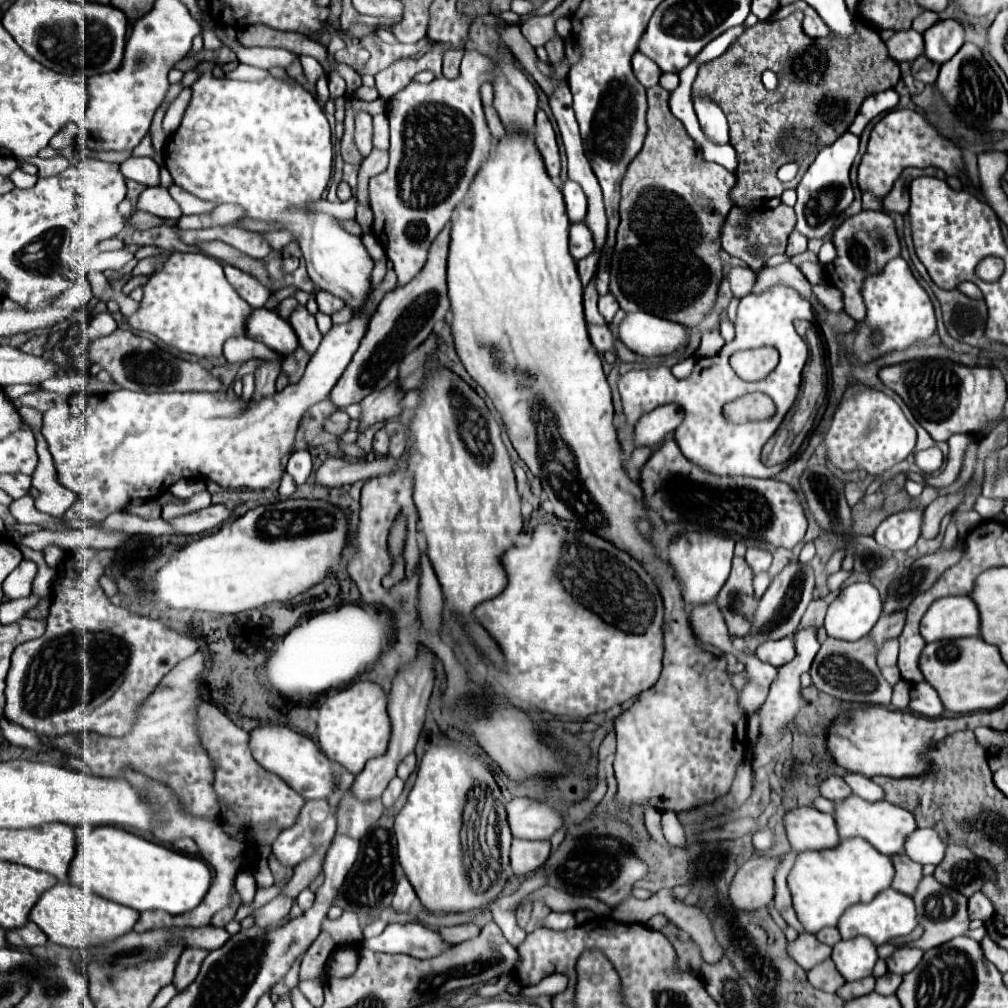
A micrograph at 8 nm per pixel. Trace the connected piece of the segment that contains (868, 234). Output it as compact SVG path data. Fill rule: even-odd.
M863 210L855 216L849 216L841 226L833 232L833 244L837 250L837 258L833 260L833 284L843 292L845 312L861 322L865 318L865 304L861 298L861 282L867 274L881 270L891 258L899 256L901 246L895 232L893 220L885 212L871 212Z

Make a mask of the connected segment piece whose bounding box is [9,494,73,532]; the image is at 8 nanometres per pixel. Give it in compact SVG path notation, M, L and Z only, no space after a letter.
M23 496L19 500L15 500L11 506L11 514L23 522L23 524L37 524L41 528L47 528L47 530L73 530L71 526L67 526L61 518L55 518L55 516L49 516L45 512L39 512L35 508L35 498L33 496Z

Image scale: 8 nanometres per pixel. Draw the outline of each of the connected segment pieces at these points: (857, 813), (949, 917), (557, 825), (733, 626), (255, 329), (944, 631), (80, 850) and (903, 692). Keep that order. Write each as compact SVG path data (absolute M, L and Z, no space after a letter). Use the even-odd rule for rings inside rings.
M849 796L841 804L837 804L835 822L837 822L841 838L863 838L873 848L883 852L885 856L901 854L907 836L913 834L915 828L917 828L917 822L915 822L915 818L913 818L913 814L909 810L899 808L899 806L895 806L895 804L887 802L887 800L883 800L883 802L867 802L863 798L859 798L859 796Z
M925 876L913 896L917 906L917 920L925 928L923 936L915 942L909 942L907 946L915 946L921 950L931 950L935 946L941 946L943 942L949 942L951 938L963 936L969 930L969 912L967 912L967 896L959 894L957 890L951 890L949 886L943 886L933 876Z
M513 798L507 804L507 816L515 838L549 840L563 828L563 816L535 798Z
M733 558L731 578L717 594L717 606L727 622L731 636L745 636L749 632L755 612L753 604L753 572L743 558Z
M257 308L247 320L247 336L263 342L277 354L289 356L299 348L299 338L291 324L277 316L275 310Z
M947 596L935 600L921 620L921 636L927 642L979 636L979 608L969 596Z
M71 826L77 836L77 854L71 862L69 877L65 882L73 882L77 886L77 864L85 864L91 872L89 884L95 894L129 906L137 912L143 910L163 910L169 914L183 914L193 910L207 894L211 886L211 870L209 866L197 858L175 852L167 846L149 842L135 834L121 830L121 826Z
M901 680L893 686L893 706L897 710L907 710L909 708L909 692L911 692L911 684Z

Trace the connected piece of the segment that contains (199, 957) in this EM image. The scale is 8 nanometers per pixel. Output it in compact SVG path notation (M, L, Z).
M185 948L181 958L177 960L177 968L175 968L175 976L173 976L173 986L177 988L177 992L185 990L199 974L201 962L207 956L207 950L199 950L199 948Z

